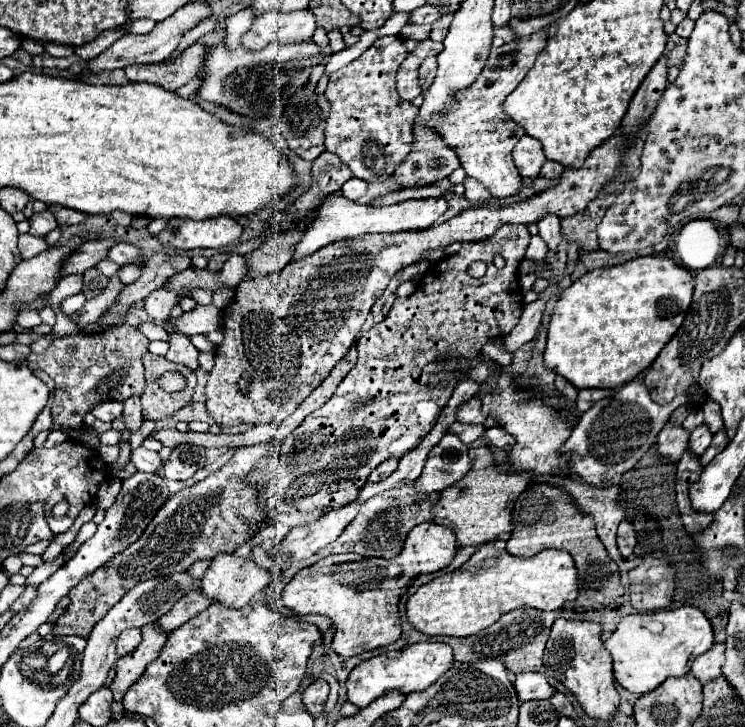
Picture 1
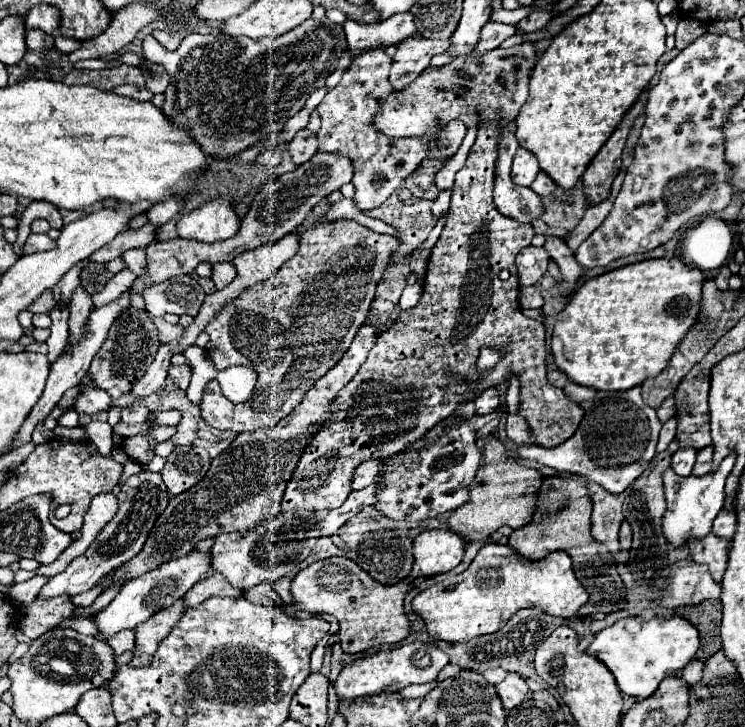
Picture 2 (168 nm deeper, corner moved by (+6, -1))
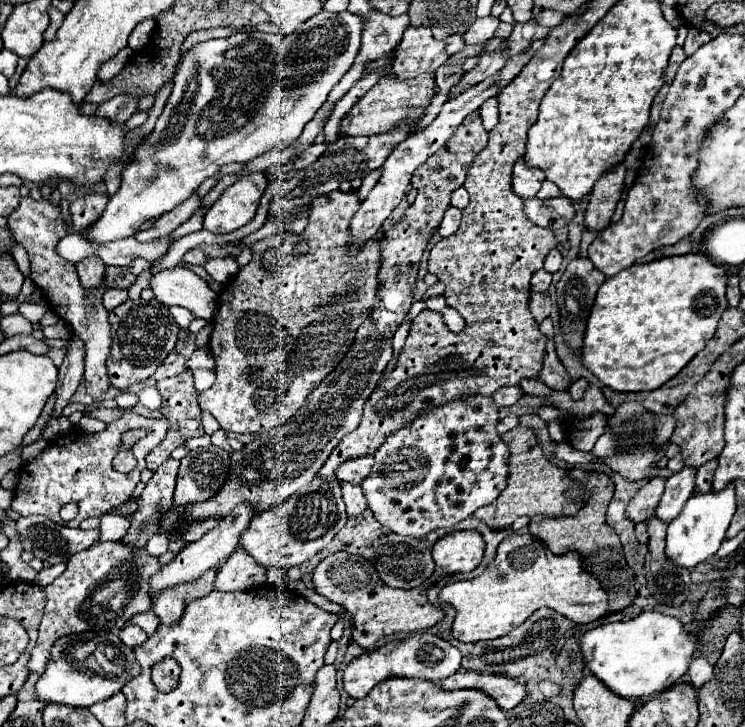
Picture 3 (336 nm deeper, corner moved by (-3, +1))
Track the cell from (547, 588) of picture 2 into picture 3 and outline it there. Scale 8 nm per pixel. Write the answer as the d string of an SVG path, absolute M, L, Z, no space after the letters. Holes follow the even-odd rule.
M529 533L511 535L511 537L503 539L501 545L497 547L495 559L487 565L487 569L479 577L445 585L439 593L439 599L443 603L449 603L455 607L457 615L455 615L451 633L457 641L463 641L463 643L475 643L481 639L503 637L509 631L513 631L517 625L521 625L533 611L537 611L541 607L551 607L557 613L565 615L567 619L573 619L575 623L591 623L591 621L607 615L607 593L603 591L603 587L599 585L599 581L593 575L583 571L583 567L579 563L579 553L569 551L565 555L555 555L537 537L533 537Z

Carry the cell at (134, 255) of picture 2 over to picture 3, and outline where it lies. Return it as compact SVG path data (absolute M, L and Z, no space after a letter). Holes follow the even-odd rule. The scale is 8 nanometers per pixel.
M177 265L151 277L149 287L159 303L189 309L197 319L211 321L217 313L217 293L191 269Z

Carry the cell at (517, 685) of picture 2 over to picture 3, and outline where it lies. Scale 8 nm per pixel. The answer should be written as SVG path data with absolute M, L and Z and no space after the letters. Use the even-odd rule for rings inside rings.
M473 671L455 673L455 675L447 677L447 679L441 679L439 687L445 687L445 691L483 689L505 711L517 707L525 699L525 695L527 695L525 685L515 681L515 679L511 679L511 677L503 677L503 675L477 675Z

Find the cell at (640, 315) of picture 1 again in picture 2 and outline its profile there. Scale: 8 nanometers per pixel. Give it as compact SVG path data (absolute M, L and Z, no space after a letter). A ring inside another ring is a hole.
M674 255L588 279L558 313L552 335L558 369L574 383L600 391L628 391L660 375L700 315L704 281L700 269L692 269Z

